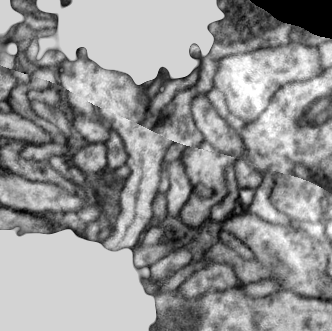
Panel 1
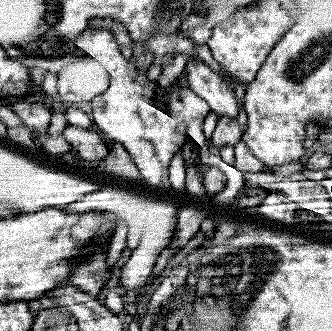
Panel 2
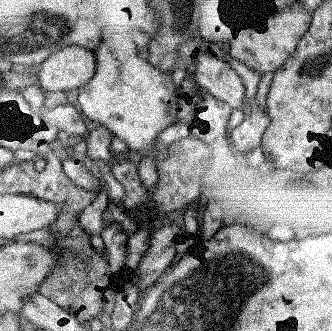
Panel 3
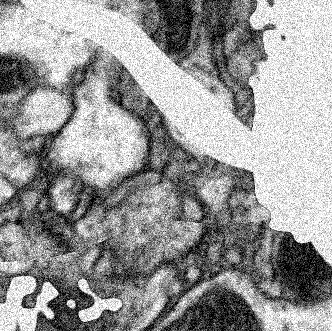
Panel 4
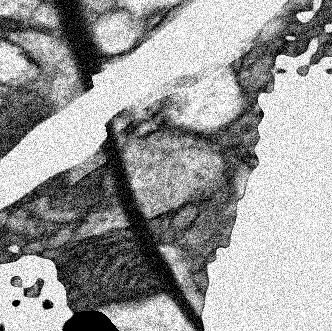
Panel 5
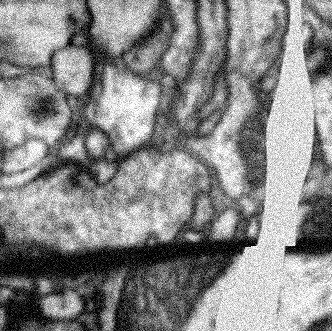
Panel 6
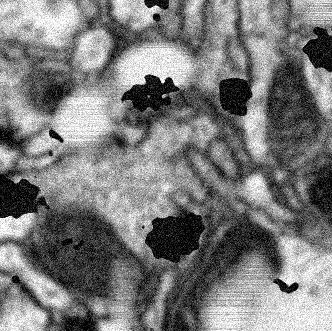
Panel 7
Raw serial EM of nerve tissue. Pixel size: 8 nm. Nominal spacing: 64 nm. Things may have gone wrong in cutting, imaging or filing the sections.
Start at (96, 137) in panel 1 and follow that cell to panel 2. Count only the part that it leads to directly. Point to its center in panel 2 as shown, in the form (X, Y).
(88, 144)

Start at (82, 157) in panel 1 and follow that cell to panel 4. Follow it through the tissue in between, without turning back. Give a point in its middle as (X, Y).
(68, 193)

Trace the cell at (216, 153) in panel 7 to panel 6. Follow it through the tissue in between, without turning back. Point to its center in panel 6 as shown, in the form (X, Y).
(203, 212)

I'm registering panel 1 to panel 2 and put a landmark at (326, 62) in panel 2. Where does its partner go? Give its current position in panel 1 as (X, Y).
(327, 122)

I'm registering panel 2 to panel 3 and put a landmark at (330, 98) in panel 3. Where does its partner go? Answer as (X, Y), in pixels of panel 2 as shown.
(307, 108)

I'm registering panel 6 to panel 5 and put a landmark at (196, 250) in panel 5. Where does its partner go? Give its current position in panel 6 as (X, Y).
(230, 234)

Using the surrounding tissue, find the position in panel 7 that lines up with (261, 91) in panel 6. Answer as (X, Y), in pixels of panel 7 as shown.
(283, 50)

